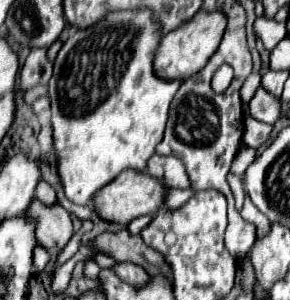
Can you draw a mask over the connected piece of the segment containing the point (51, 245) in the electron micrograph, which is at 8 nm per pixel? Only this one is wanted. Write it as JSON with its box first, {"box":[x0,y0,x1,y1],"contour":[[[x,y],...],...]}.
{"box":[27,201,73,253],"contour":[[[33,201],[27,213],[37,221],[37,241],[49,253],[61,253],[73,237],[71,215],[61,207],[45,207],[41,201]]]}

